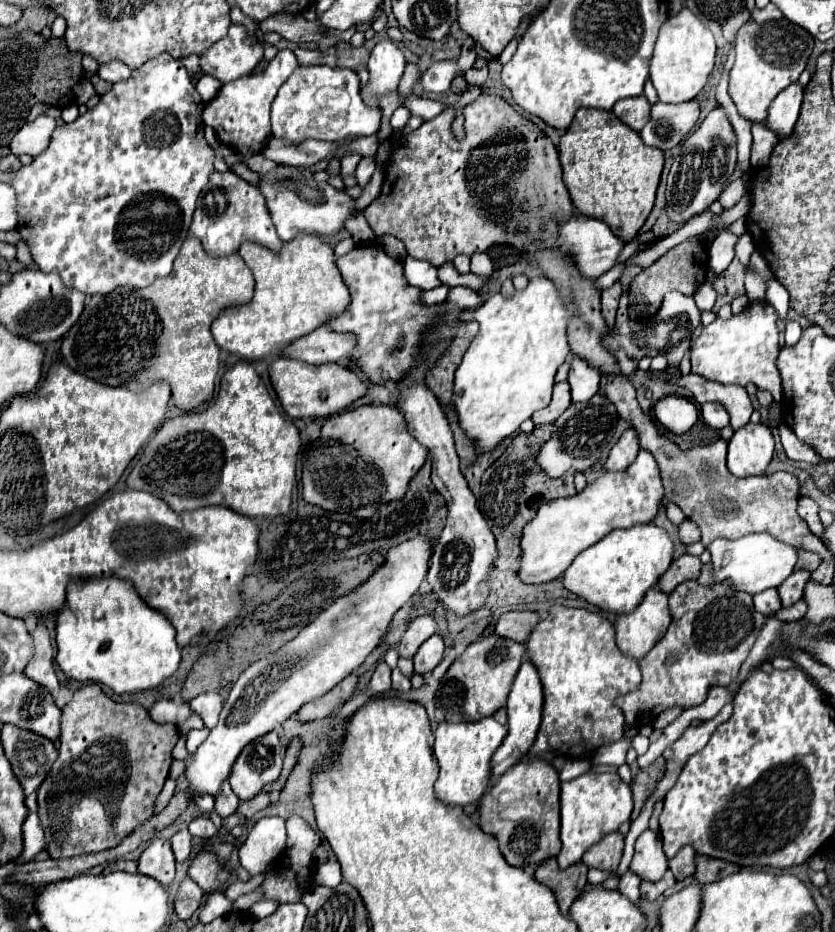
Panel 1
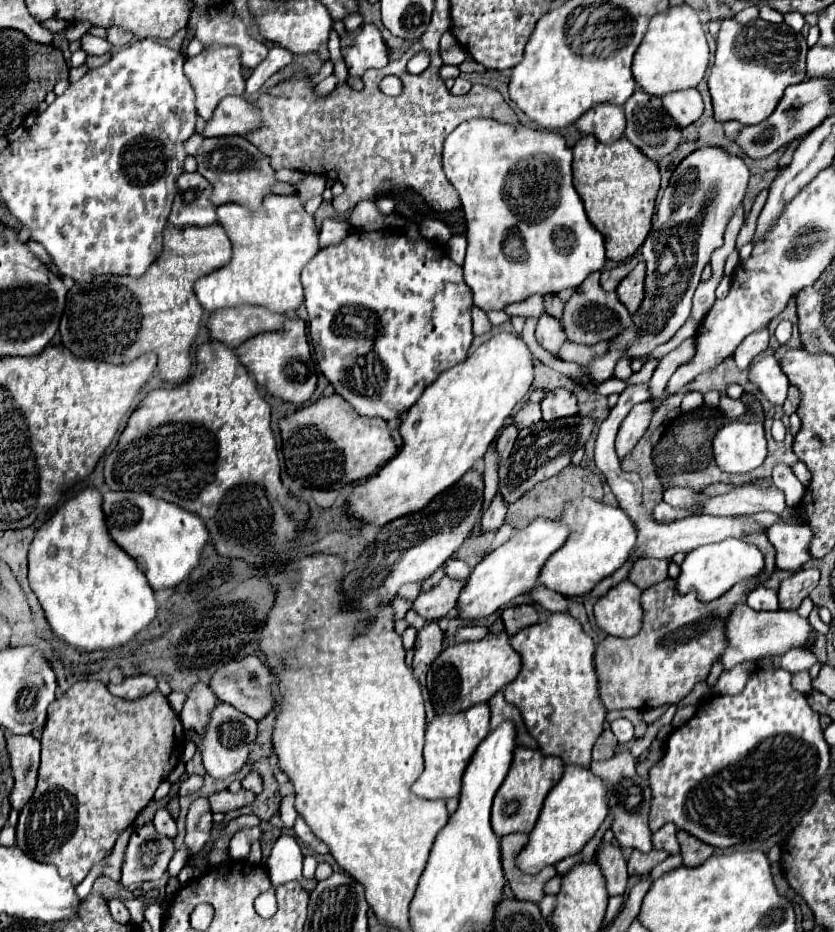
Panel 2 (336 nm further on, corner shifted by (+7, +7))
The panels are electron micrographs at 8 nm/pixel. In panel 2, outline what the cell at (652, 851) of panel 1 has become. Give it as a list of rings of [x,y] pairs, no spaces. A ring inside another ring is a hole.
[[[623,750],[623,752],[617,752],[609,760],[593,762],[591,772],[595,772],[595,776],[605,780],[605,784],[607,784],[607,790],[609,790],[607,802],[609,802],[609,810],[613,814],[611,830],[613,830],[619,846],[649,852],[653,848],[651,830],[647,826],[647,816],[649,816],[649,808],[651,808],[651,788],[649,788],[649,782],[635,772],[635,758],[631,756],[631,752]]]

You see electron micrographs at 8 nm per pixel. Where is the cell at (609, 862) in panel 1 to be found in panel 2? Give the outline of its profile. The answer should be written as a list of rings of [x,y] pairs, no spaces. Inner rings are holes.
[[[603,842],[597,850],[597,856],[595,856],[595,862],[601,866],[601,872],[607,880],[607,892],[609,896],[617,896],[617,894],[623,894],[625,888],[627,888],[627,864],[623,860],[623,854],[621,854],[621,848],[619,846],[613,846],[609,842]]]

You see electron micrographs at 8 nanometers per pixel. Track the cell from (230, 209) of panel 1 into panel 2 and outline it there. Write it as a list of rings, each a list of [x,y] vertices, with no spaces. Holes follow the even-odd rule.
[[[199,172],[179,176],[179,192],[173,200],[169,222],[175,226],[209,226],[217,222],[215,206],[209,202],[211,186]]]

